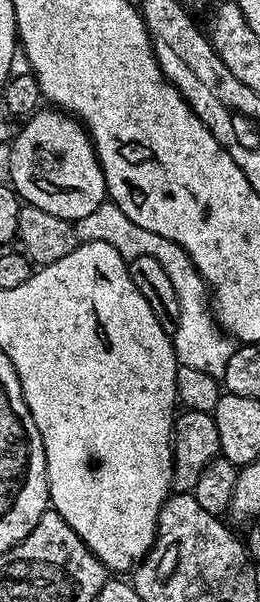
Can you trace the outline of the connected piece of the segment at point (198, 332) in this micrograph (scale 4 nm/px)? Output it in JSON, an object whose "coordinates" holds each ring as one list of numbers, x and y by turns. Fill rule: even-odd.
{"coordinates":[[104,202,96,206,96,210,88,214,88,218,74,221,74,229,79,241,108,242,108,246,112,246,112,250,116,250,116,254,120,254,128,262,141,256,156,258,156,262,164,266,168,278,172,278,172,287,180,302,180,322,172,334,174,353,179,365,192,366,195,370,204,370,204,374,222,377,236,344,216,323,206,280,198,273,188,253,176,242,160,238,160,234,152,234,152,230,144,230,144,226,136,226,136,222,132,222,132,218,128,218,128,214,124,214,124,210,120,210,120,206,113,202]]}

